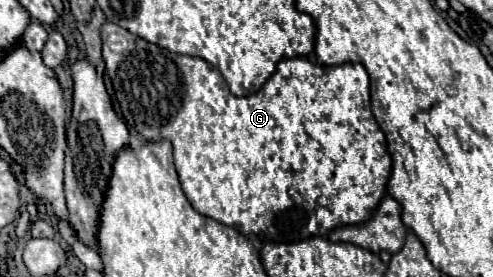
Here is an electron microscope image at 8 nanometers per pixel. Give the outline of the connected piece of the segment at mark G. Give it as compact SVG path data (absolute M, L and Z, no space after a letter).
M106 23L102 27L102 57L106 63L106 73L112 81L114 95L120 103L122 117L130 127L134 127L146 141L162 141L168 139L174 145L174 159L176 159L176 171L180 175L182 189L192 203L192 207L204 215L210 217L218 223L230 225L238 229L240 233L256 235L264 241L272 243L296 243L304 241L316 235L326 235L332 229L338 229L342 225L354 225L354 223L364 223L370 219L372 211L378 207L380 199L384 197L384 183L390 175L390 165L392 159L386 149L386 139L384 133L380 131L380 125L376 123L372 111L370 111L370 81L368 73L360 63L346 63L346 65L336 65L336 67L326 67L326 65L316 65L308 57L292 57L284 59L278 63L276 73L264 83L264 87L254 93L252 97L236 97L230 93L224 77L216 67L212 67L208 61L200 57L188 57L188 55L178 55L168 49L162 49L154 43L148 43L130 31L118 27L116 23Z

